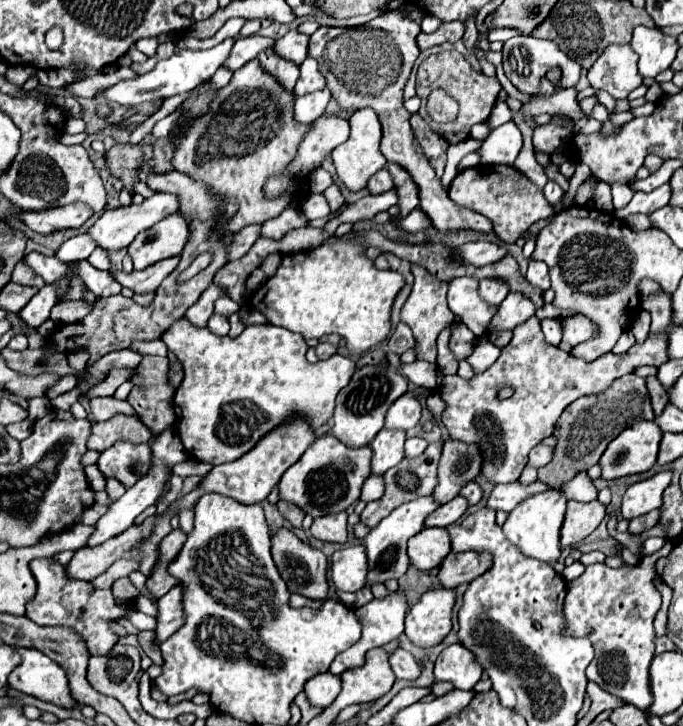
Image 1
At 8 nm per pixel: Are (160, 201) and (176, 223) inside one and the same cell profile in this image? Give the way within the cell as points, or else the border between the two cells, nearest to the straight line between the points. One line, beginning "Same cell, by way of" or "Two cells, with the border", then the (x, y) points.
Two cells, with the border (128, 248), (139, 232), (148, 230), (157, 222), (163, 220), (163, 218), (179, 211)

